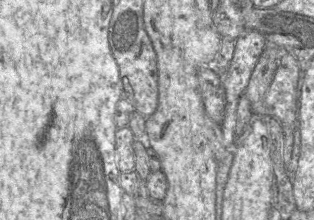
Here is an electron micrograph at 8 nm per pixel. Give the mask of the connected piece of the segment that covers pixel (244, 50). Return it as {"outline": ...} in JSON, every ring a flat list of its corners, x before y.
{"outline":[[245,30,235,40,235,50,231,63,226,71,222,72,222,83,225,89,225,114,220,124,223,143,227,149,233,149,236,145,235,126,237,121,237,105,239,98,245,94,252,72,267,44,265,37,255,30]]}

